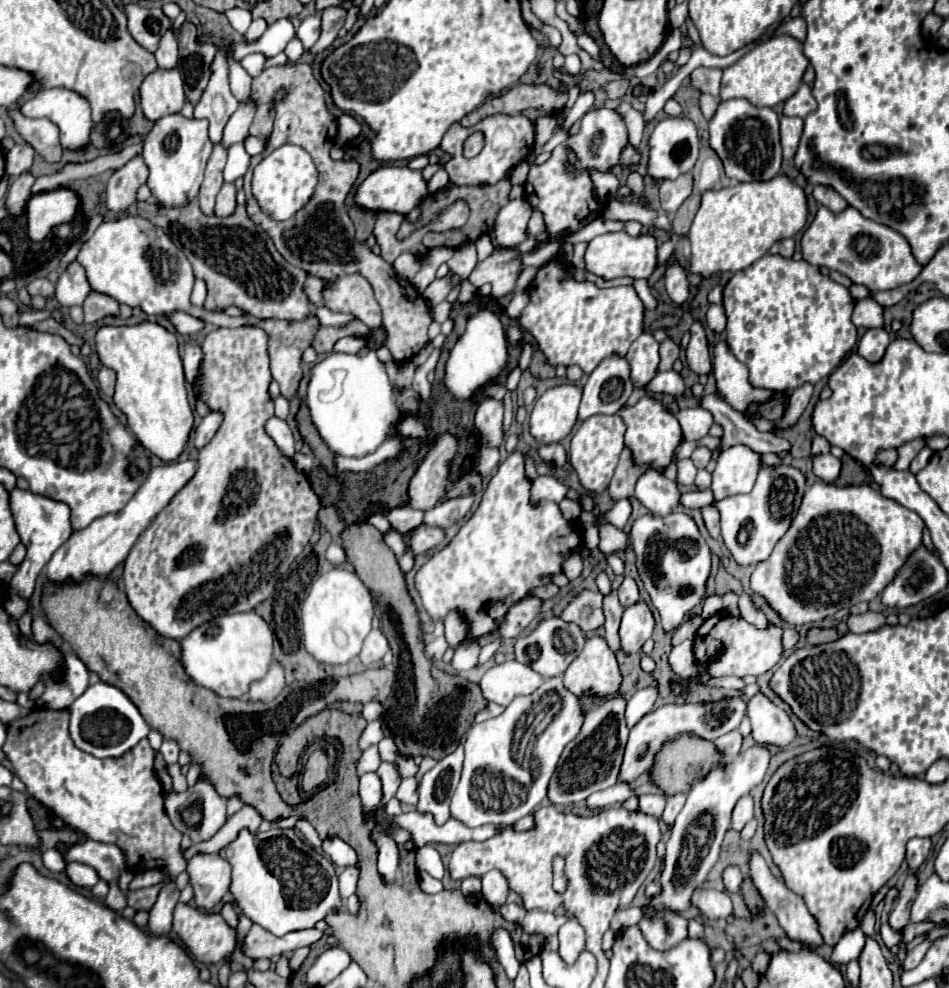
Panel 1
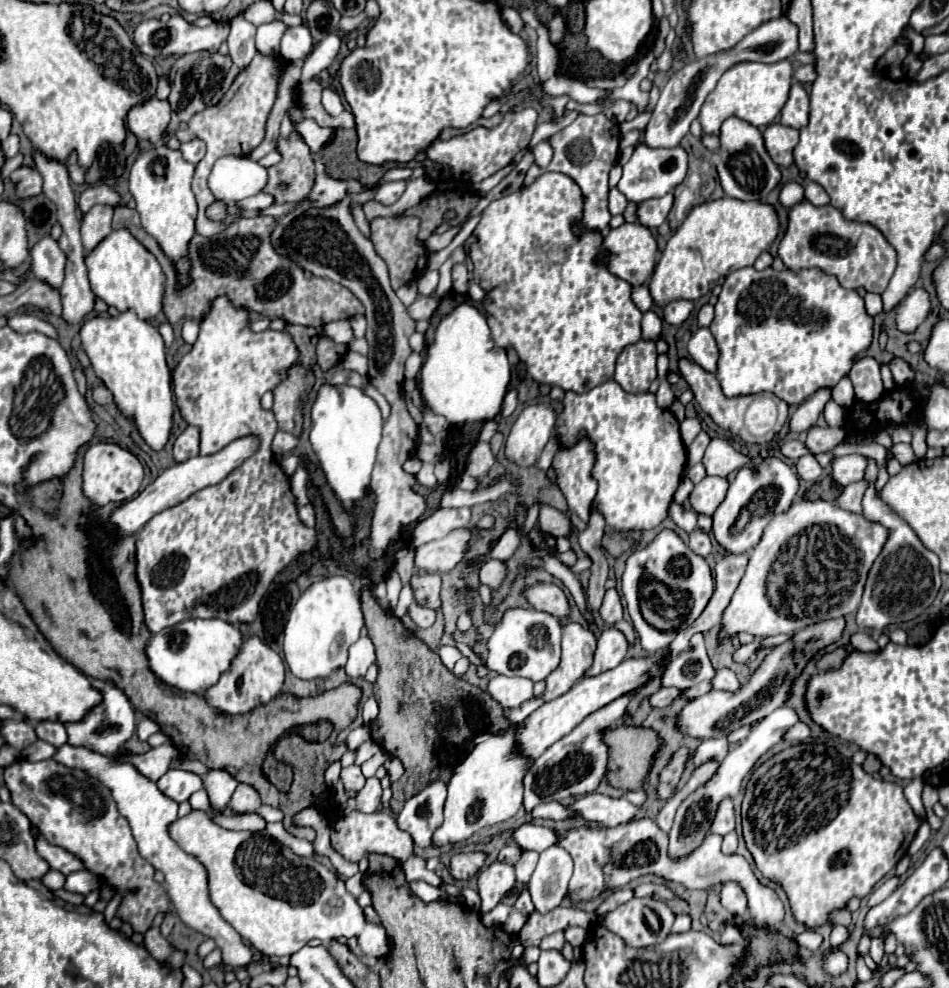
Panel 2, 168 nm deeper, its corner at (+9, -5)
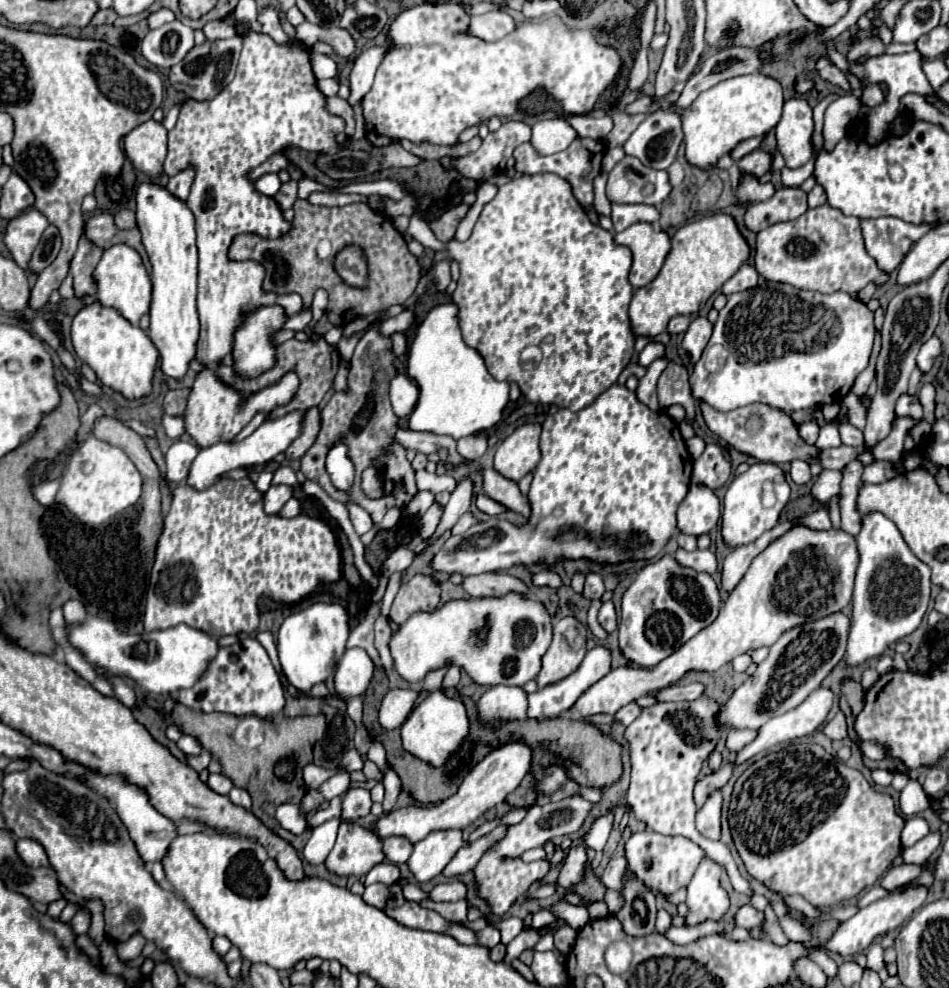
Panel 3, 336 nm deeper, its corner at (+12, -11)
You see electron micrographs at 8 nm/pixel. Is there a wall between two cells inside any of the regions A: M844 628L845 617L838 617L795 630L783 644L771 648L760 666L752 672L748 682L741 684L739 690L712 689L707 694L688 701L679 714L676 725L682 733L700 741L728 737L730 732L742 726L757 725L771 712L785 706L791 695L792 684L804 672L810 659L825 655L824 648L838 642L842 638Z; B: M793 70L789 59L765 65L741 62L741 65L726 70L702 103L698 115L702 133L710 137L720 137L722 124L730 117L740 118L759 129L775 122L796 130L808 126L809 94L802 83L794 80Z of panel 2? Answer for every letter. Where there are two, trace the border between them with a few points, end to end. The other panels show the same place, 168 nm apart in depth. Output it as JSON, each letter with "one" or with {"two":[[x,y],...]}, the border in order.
{"A":"one","B":{"two":[[794,80],[790,84],[787,99],[777,117],[778,121]]}}

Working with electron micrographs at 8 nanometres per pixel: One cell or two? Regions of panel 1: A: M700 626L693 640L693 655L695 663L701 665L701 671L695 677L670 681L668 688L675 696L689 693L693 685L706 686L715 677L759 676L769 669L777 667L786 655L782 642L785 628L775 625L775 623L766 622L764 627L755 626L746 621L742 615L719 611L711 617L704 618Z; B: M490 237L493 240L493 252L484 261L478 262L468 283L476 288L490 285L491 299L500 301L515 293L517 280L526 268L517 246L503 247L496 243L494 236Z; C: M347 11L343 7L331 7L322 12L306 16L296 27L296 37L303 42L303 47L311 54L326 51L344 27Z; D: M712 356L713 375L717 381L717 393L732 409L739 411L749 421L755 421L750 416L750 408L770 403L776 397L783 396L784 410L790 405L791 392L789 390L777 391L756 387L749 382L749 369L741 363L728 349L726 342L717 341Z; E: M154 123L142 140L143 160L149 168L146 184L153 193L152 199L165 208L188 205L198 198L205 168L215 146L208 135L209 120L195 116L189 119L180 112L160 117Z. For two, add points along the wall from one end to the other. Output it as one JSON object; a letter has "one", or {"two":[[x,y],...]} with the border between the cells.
{"A":"one","B":"one","C":{"two":[[320,12],[320,34],[310,50]]},"D":"one","E":"one"}

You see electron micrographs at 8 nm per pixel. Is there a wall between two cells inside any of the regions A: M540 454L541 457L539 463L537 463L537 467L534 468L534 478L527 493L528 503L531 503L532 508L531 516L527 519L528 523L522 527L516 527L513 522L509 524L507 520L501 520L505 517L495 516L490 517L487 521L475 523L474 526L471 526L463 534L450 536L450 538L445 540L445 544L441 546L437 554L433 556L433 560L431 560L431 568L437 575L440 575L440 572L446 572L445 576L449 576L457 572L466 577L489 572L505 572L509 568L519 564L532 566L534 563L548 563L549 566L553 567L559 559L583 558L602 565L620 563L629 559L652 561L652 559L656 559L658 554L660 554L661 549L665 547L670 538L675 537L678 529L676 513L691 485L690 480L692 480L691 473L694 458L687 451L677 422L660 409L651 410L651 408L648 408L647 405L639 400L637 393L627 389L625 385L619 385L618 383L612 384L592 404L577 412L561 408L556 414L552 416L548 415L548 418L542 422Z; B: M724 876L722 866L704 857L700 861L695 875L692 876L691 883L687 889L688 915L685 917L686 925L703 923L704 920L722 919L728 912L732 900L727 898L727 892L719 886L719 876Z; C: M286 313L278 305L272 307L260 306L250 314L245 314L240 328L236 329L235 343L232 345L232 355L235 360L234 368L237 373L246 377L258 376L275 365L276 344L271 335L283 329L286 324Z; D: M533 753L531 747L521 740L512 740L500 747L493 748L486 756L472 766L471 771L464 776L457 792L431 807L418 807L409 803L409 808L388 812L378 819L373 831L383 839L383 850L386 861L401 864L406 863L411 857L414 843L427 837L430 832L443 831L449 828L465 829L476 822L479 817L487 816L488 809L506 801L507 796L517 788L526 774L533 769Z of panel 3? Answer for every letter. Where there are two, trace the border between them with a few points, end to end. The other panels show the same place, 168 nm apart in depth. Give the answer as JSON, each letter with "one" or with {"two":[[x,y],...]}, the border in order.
{"A":"one","B":"one","C":"one","D":{"two":[[383,839],[387,835],[399,834],[413,843]]}}

